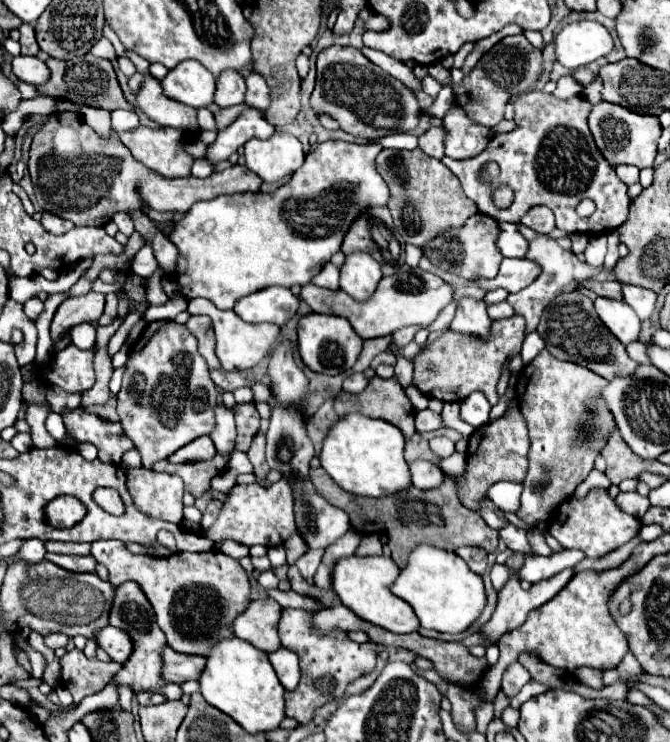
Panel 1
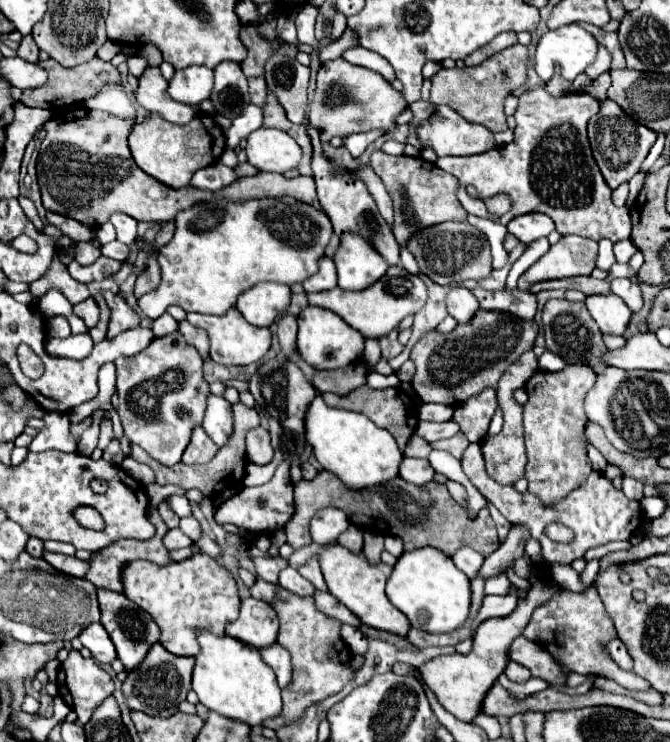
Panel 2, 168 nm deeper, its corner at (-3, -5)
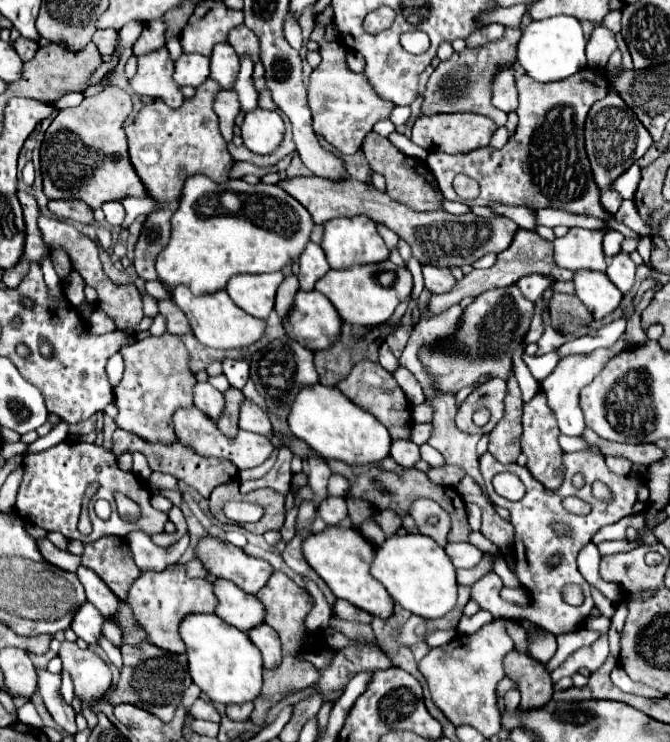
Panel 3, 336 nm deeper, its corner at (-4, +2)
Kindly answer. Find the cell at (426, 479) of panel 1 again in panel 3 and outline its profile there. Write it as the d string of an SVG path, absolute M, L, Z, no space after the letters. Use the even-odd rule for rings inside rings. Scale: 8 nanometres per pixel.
M391 441L391 451L389 455L403 465L405 469L411 469L421 457L419 457L419 447L413 441Z

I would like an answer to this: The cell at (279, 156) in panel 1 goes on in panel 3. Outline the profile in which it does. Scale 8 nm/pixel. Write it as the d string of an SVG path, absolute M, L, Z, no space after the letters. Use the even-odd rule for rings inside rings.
M253 109L245 115L241 125L243 145L257 155L269 155L283 139L283 119L279 111L269 109Z

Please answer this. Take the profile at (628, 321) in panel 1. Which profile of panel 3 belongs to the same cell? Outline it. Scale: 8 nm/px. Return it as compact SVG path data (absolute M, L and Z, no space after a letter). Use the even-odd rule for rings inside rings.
M577 269L573 275L575 295L583 301L583 305L591 311L595 319L603 319L611 311L615 311L623 299L623 293L611 285L609 277L601 271Z

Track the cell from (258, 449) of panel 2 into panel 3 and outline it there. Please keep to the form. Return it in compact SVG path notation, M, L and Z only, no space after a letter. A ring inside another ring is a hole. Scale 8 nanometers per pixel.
M243 399L241 415L239 415L239 427L245 429L245 431L265 435L265 437L271 435L271 431L273 431L267 413L257 403L253 403L251 399Z

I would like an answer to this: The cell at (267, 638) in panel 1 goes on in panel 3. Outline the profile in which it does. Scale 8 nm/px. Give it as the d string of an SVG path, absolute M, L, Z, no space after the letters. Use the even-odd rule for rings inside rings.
M217 579L213 583L213 593L217 597L215 615L221 617L225 623L241 631L253 629L255 625L263 623L265 609L255 595L241 591L235 583L225 579Z

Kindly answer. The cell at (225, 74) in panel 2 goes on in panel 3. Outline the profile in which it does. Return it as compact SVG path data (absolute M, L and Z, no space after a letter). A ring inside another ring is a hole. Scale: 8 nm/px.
M229 43L215 45L211 53L211 79L215 79L221 89L233 89L239 73L239 55Z

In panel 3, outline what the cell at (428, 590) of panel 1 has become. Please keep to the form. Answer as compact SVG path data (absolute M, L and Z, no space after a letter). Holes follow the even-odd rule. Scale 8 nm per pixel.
M407 533L393 535L375 549L375 559L371 563L371 575L383 583L387 593L403 609L421 615L425 619L437 619L449 613L457 601L457 581L455 567L449 561L445 549L427 535Z

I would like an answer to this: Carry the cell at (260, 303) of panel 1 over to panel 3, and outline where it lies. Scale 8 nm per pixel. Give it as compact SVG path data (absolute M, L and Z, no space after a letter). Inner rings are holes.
M283 273L267 275L235 275L227 283L225 291L237 307L257 319L267 319L275 305L275 291L283 281Z

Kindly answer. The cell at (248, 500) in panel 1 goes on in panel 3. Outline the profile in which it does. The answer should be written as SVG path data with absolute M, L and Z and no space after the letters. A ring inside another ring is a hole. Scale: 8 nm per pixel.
M281 447L271 471L255 481L241 481L241 493L249 493L259 487L269 487L269 489L275 489L275 491L287 495L289 483L291 483L291 469L289 469L291 459L293 459L293 453L287 447Z

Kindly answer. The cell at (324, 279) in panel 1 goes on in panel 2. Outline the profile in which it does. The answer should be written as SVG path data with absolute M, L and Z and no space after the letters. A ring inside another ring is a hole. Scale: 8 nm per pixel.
M324 256L320 260L320 270L314 276L310 276L310 280L306 280L302 286L306 292L322 292L322 290L336 288L338 286L336 282L338 282L338 274L336 274L334 262Z

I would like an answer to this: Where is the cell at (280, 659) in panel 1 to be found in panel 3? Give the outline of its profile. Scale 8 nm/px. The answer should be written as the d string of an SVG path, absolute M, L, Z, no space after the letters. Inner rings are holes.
M261 623L255 629L249 629L247 637L261 651L265 669L279 667L279 663L281 663L281 643L279 643L279 637L277 637L275 629L271 629L265 623Z

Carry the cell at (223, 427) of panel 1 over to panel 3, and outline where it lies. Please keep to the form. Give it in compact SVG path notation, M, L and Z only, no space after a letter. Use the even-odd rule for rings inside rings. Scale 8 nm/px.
M197 383L193 389L193 403L197 409L203 409L203 413L217 421L219 413L223 411L223 393L209 383Z

